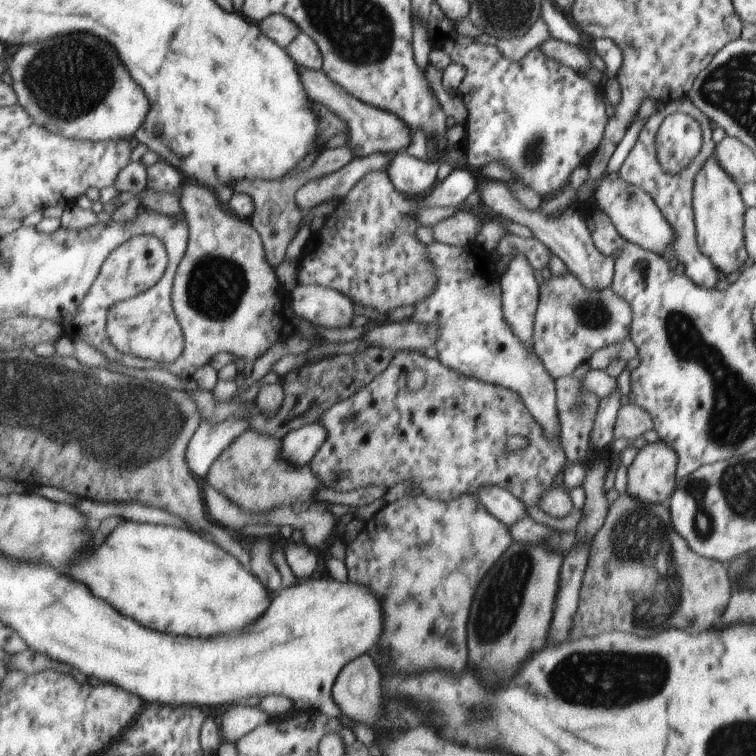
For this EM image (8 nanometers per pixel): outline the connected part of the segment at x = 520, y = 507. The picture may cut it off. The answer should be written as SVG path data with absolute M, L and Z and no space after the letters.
M493 485L481 487L475 496L487 512L508 527L527 515L525 505L501 487Z

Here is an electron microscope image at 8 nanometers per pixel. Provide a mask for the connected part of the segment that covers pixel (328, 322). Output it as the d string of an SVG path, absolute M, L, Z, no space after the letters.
M297 285L292 301L297 315L323 328L348 327L354 316L348 296L321 285Z

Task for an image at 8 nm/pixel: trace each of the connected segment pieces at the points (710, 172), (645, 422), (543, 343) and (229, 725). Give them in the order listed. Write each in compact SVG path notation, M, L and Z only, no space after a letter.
M712 154L695 177L695 236L700 252L710 257L716 268L726 276L738 270L750 256L746 248L746 234L743 232L746 211L739 185Z
M629 402L619 409L613 436L614 439L625 438L632 442L632 438L642 436L650 428L652 428L652 420L647 410Z
M570 270L565 276L552 276L540 286L539 312L535 313L534 352L551 376L571 376L582 364L588 364L594 352L626 341L633 324L633 308L611 287L589 289Z
M238 704L238 714L228 712L226 716L222 716L220 732L226 743L236 743L248 732L254 731L266 722L268 722L268 716L260 708L250 708L250 706Z

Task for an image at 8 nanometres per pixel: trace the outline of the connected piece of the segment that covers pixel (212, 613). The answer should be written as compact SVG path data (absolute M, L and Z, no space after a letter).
M124 522L98 552L92 552L88 562L70 568L80 580L88 580L96 588L98 596L112 600L116 608L136 616L136 620L148 624L150 628L160 628L162 632L176 632L184 636L212 638L234 630L252 626L268 610L272 598L268 588L228 552L216 546L214 540L208 540L196 532L178 528L178 526L158 526L140 522Z

